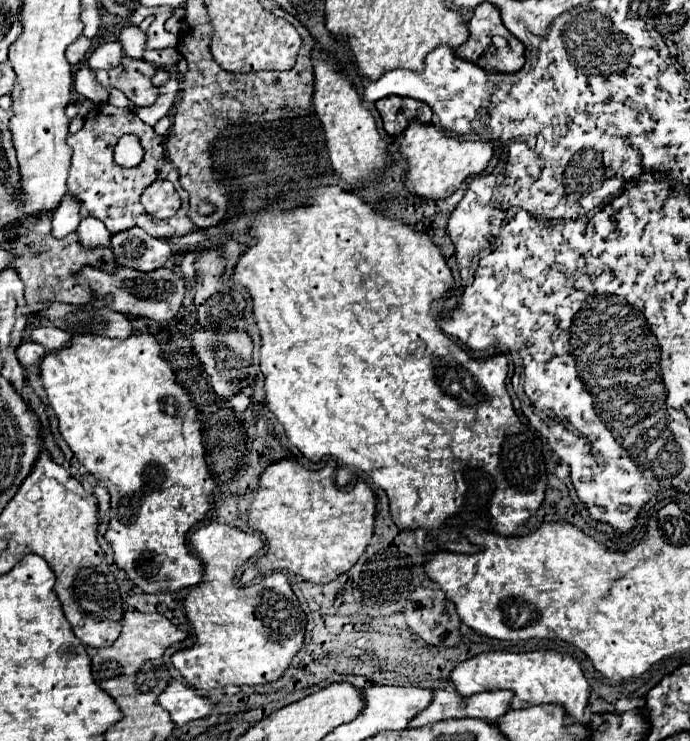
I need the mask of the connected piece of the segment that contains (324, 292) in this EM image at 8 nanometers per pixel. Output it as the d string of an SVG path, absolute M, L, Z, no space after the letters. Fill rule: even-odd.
M319 186L313 190L315 198L307 198L307 206L295 210L271 210L261 212L253 218L251 236L255 244L239 258L233 280L243 284L251 298L253 298L253 314L257 326L261 330L261 372L265 374L265 392L269 410L277 416L283 424L285 434L293 446L297 446L305 458L313 462L321 462L323 458L335 458L345 466L355 466L359 472L367 476L375 476L373 472L379 470L379 488L385 490L389 498L391 518L401 530L425 530L429 536L435 538L437 546L447 552L457 554L471 554L477 552L477 546L471 544L459 528L453 528L453 518L465 508L465 494L469 490L469 482L465 478L465 470L483 470L489 466L489 478L493 482L493 492L489 498L487 520L489 530L499 534L519 534L519 526L525 524L535 512L541 508L547 490L547 468L543 458L543 446L539 436L521 424L517 418L511 398L505 388L507 378L507 358L505 356L491 356L487 362L477 360L467 350L455 344L431 316L431 304L435 300L443 300L453 296L455 280L451 270L447 268L439 248L425 236L409 226L401 224L395 218L387 218L385 214L373 210L369 204L361 200L355 192L343 192L339 186ZM511 444L511 462L505 462Z

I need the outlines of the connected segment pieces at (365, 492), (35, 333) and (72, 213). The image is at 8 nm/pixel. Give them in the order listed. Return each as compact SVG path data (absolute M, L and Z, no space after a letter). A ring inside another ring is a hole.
M289 460L267 466L249 512L249 526L267 538L267 552L241 576L241 584L275 570L289 570L317 584L335 580L365 552L373 536L375 504L375 494L363 480L353 488L337 488L331 466L307 470Z
M39 326L29 332L29 338L41 346L45 346L49 352L67 348L71 344L71 334L65 330L59 330L55 326Z
M65 196L61 206L55 210L53 214L53 230L51 234L55 238L65 238L67 234L75 232L79 226L81 218L79 218L79 202L73 196Z

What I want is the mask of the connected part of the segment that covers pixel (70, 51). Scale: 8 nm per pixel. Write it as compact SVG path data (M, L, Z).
M81 36L79 40L75 40L75 42L67 48L67 60L69 60L71 64L79 64L79 62L85 58L85 54L87 54L89 48L91 48L91 40L89 40L87 36Z

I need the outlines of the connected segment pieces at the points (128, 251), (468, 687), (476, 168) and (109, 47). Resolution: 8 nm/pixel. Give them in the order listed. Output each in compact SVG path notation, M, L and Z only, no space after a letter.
M141 228L119 232L111 240L115 258L125 268L151 272L161 268L171 258L171 246L165 240L151 238Z
M485 652L473 656L451 672L451 682L461 696L471 696L483 690L511 690L511 708L529 708L535 704L559 704L567 714L567 722L583 722L587 698L589 698L589 682L585 680L581 666L569 656L559 652Z
M411 122L401 138L401 154L409 162L407 188L429 200L443 200L451 196L465 178L471 174L479 174L487 168L495 154L495 146L491 142L473 142L473 140L457 140L433 124Z
M107 42L107 44L101 44L97 50L93 50L85 64L95 72L111 70L111 68L119 66L121 58L123 58L123 46L119 42Z

